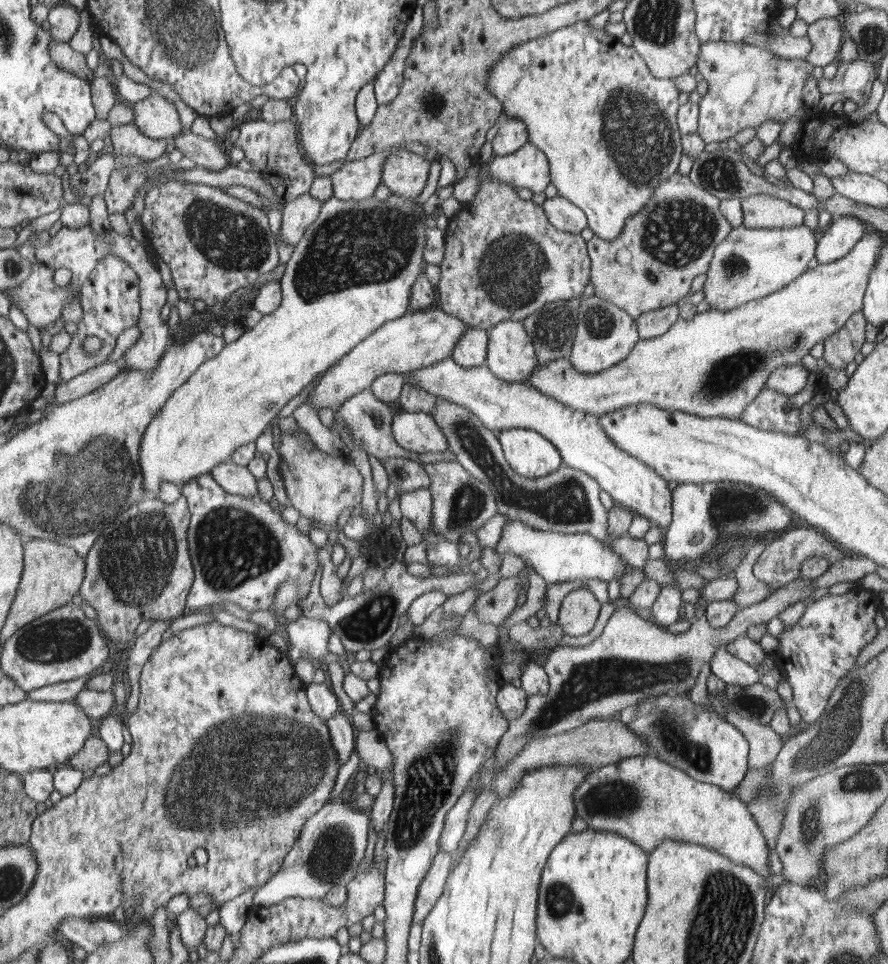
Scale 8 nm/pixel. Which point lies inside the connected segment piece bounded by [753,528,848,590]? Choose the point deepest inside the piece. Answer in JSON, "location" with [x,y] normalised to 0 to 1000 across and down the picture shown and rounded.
{"location":[880,583]}

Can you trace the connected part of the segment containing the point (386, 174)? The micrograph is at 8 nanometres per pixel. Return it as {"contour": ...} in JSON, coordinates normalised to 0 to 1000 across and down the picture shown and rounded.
{"contour":[[[446,156],[435,164],[431,175],[431,189],[443,201],[450,201],[455,206],[468,206],[480,193],[482,178],[484,178],[484,168],[477,166],[475,160],[471,161],[468,157],[464,156]]]}

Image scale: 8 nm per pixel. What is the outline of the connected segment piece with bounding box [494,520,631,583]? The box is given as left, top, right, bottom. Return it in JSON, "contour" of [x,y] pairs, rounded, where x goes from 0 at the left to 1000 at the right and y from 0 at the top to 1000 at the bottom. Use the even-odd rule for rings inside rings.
{"contour":[[[572,539],[565,546],[565,558],[556,566],[563,583],[566,576],[578,573],[588,579],[589,583],[596,583],[598,588],[616,605],[631,605],[642,602],[687,602],[700,601],[711,590],[705,580],[698,574],[691,573],[686,566],[680,566],[669,556],[660,552],[649,554],[631,554],[622,550],[599,550],[597,546],[588,544],[586,539]]]}

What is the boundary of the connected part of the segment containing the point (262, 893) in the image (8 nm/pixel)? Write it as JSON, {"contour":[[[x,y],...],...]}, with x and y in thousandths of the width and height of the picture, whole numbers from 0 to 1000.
{"contour":[[[384,825],[369,831],[341,855],[315,901],[285,927],[285,940],[303,941],[327,929],[366,934],[376,918],[391,921],[410,894],[416,853],[414,841],[394,838]]]}

